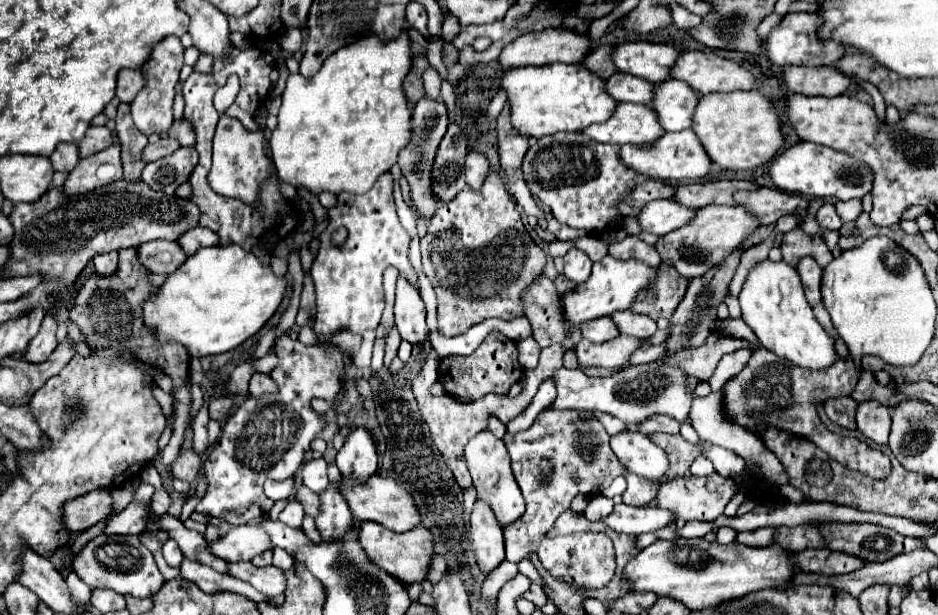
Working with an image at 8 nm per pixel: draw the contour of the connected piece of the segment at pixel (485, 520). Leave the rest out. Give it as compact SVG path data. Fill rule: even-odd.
M477 499L471 513L471 541L481 571L489 573L505 559L503 529L483 499Z

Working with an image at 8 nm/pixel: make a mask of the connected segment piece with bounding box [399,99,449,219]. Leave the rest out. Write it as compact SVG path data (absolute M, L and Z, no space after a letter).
M421 99L415 109L413 109L413 137L411 143L405 147L405 151L399 155L399 167L405 175L405 179L411 185L411 199L415 203L415 211L425 215L427 219L437 211L437 207L441 205L433 195L431 195L431 167L433 167L433 159L437 153L437 147L447 131L449 125L449 117L447 117L447 109L445 103L439 101L427 101Z

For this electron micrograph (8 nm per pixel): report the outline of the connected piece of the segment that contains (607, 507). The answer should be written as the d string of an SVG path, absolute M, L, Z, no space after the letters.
M595 495L589 499L589 505L585 507L583 515L587 515L589 521L601 521L605 515L609 515L613 511L613 499Z

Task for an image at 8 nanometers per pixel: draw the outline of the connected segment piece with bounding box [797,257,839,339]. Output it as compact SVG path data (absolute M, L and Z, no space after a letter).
M807 257L807 259L799 261L797 271L799 271L799 277L801 277L803 287L805 287L805 297L807 297L809 305L813 307L817 321L823 325L823 329L833 339L839 339L839 333L835 331L835 327L831 323L831 317L829 317L829 313L827 313L827 309L823 307L823 301L821 301L821 289L819 289L821 287L821 273L823 273L821 267L811 257Z

